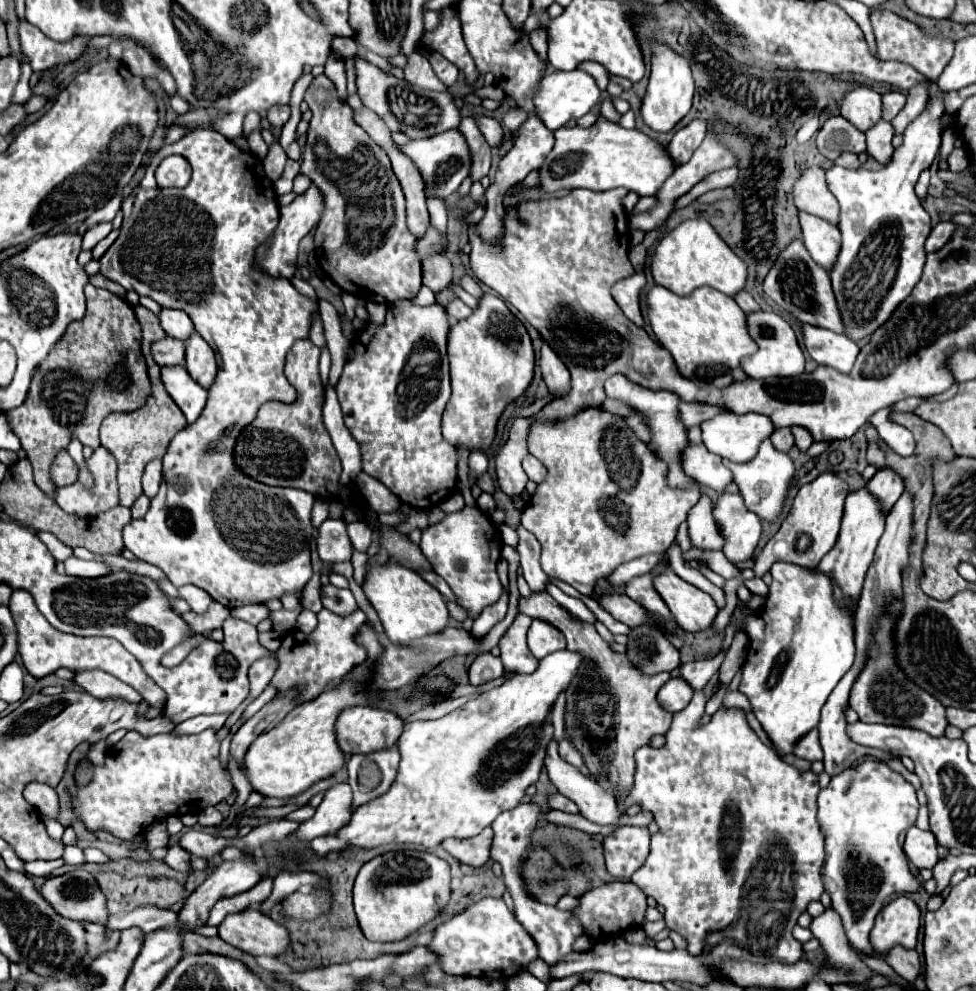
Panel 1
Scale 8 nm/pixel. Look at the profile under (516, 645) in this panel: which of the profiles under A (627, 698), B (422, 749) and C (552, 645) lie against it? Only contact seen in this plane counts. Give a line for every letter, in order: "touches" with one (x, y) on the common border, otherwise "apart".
A: touches (526, 614)
B: touches (525, 673)
C: touches (527, 644)

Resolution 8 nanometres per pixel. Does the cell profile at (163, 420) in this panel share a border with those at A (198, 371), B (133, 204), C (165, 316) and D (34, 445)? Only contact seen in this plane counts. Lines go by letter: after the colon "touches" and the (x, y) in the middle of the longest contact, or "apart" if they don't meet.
A: apart
B: touches (172, 438)
C: touches (160, 325)
D: touches (148, 378)

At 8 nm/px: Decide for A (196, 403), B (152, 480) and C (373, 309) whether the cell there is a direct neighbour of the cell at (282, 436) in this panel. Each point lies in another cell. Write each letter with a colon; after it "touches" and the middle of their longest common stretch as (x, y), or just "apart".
A: apart
B: apart
C: apart

